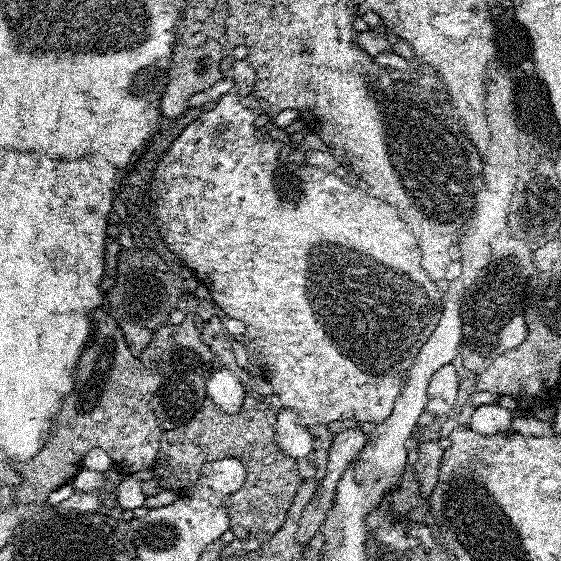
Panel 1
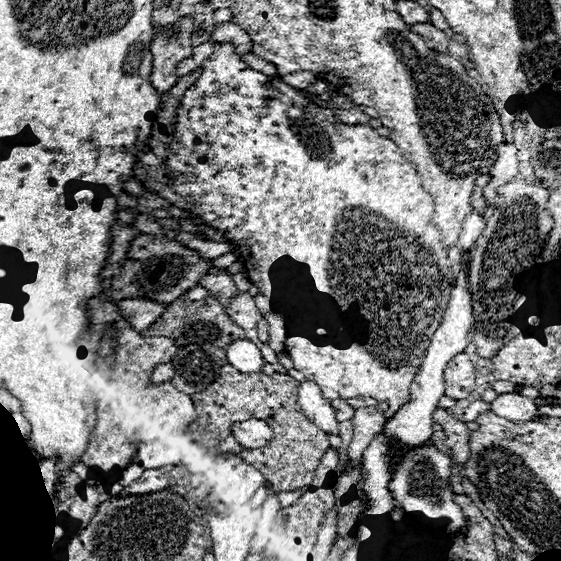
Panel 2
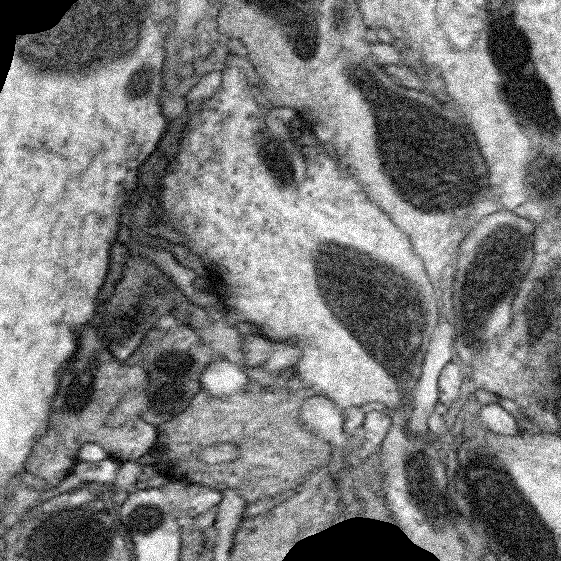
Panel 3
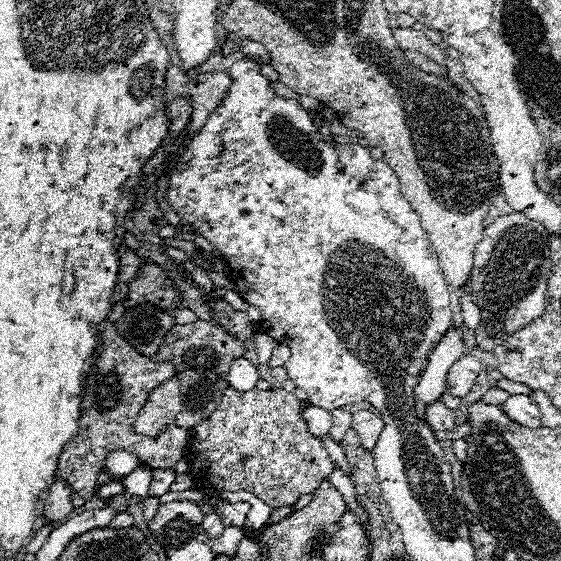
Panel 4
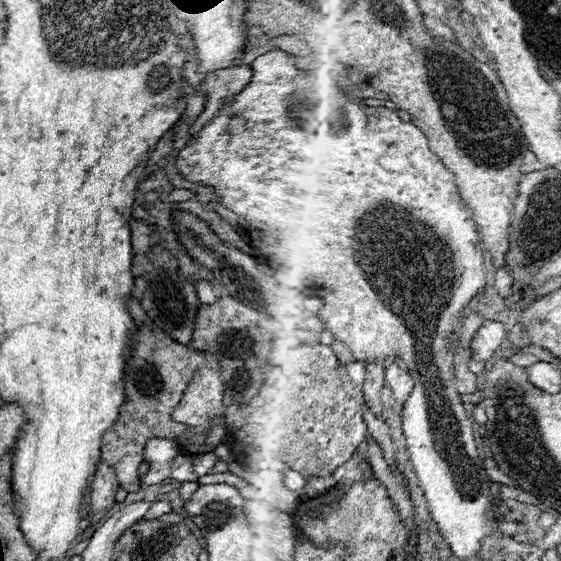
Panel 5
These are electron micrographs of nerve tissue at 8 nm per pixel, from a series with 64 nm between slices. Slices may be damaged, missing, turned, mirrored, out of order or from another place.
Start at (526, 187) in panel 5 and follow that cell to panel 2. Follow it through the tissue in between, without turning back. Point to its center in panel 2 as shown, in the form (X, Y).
(504, 271)

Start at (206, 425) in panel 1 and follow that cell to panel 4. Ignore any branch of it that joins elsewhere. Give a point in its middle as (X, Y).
(256, 443)

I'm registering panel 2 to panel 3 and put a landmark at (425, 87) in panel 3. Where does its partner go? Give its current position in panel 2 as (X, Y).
(454, 50)

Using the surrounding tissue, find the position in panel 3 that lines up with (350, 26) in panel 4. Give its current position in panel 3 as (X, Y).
(334, 41)

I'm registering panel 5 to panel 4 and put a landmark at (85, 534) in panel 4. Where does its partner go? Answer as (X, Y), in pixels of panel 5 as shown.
(127, 527)

